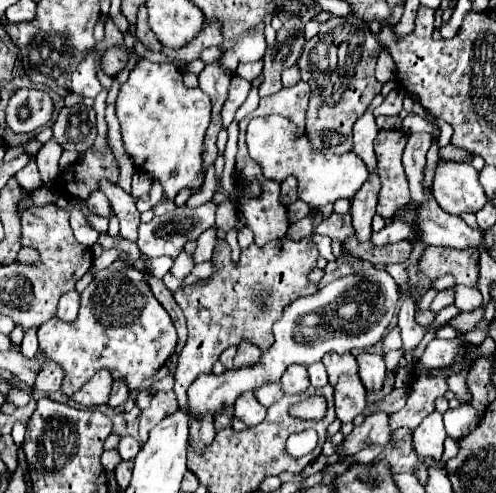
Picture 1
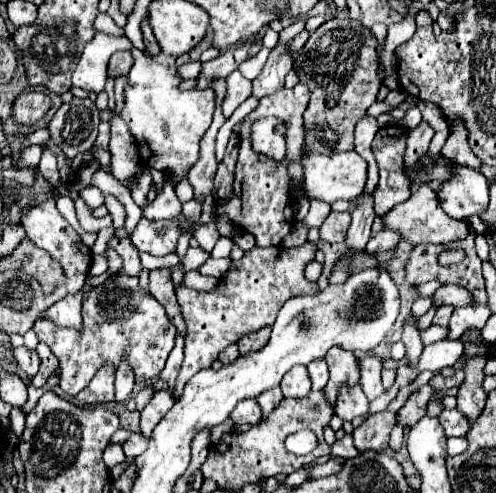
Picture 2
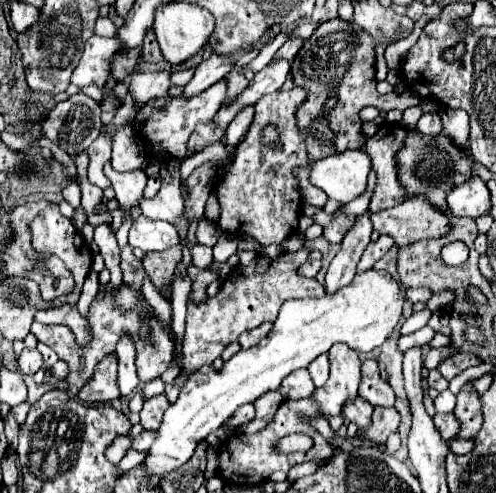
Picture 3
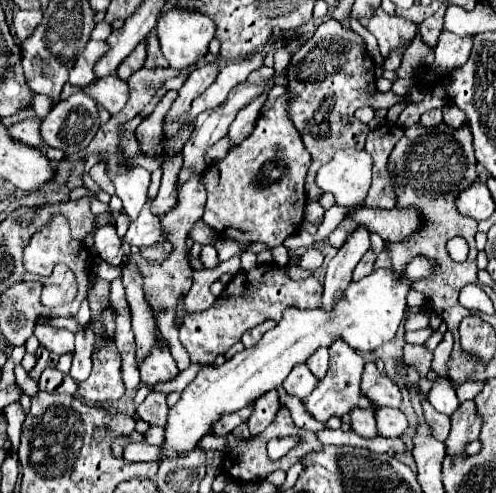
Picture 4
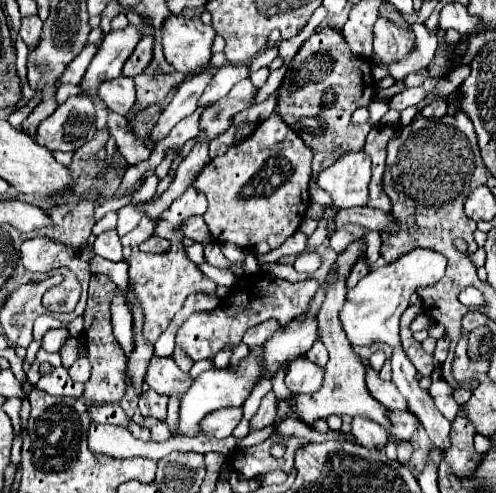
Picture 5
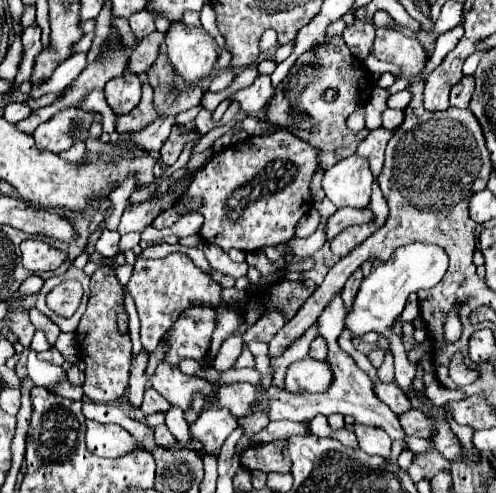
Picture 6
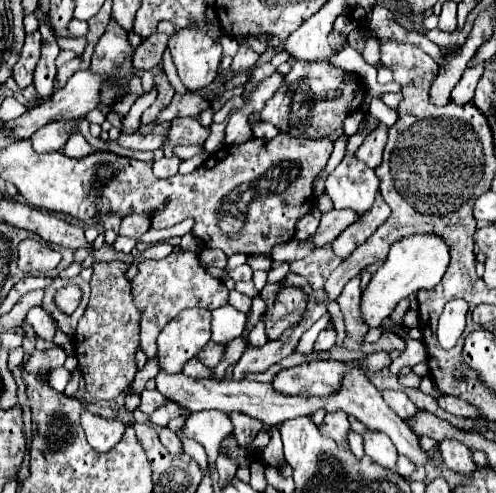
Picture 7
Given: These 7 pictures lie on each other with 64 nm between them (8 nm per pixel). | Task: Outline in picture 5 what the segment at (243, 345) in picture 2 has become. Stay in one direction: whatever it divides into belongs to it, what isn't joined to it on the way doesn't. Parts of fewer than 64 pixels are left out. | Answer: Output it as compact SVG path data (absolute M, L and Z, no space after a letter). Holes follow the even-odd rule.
M266 320L266 322L262 322L262 324L254 326L254 328L248 328L248 332L244 334L242 342L244 342L248 348L260 346L260 344L264 344L264 340L266 340L268 336L272 336L272 332L278 330L278 326L280 326L280 324L278 324L276 320Z

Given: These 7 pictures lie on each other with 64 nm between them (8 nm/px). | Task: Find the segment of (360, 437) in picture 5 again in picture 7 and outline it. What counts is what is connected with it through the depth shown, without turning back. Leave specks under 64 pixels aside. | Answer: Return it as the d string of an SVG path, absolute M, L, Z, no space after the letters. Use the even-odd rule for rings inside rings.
M366 430L362 434L364 438L364 452L378 464L386 466L386 468L396 468L396 458L398 452L392 444L392 440L388 440L388 436L384 436L384 432L372 432Z

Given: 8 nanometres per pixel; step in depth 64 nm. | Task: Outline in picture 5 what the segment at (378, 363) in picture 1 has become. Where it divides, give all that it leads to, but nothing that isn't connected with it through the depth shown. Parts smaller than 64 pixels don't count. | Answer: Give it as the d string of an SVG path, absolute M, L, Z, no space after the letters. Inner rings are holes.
M372 366L366 368L366 384L368 384L368 392L372 392L372 396L380 400L380 404L384 404L386 408L406 410L408 404L404 404L404 396L400 396L398 388L392 382L380 380L378 372Z

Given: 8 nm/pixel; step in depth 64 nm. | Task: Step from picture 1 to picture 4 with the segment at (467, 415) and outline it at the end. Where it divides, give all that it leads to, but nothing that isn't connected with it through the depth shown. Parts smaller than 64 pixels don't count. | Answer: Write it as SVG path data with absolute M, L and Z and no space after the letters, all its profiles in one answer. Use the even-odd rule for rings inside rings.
M422 396L422 406L424 406L424 416L426 416L426 422L430 424L432 432L434 432L434 438L436 440L446 440L448 438L448 432L450 432L450 416L446 414L440 414L436 412L428 400Z

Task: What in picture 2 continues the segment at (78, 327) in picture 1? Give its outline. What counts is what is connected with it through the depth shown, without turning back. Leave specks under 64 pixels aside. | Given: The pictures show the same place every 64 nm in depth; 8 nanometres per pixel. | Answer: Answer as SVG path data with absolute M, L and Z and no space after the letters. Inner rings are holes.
M108 272L108 280L102 286L94 286L83 296L82 307L82 330L60 328L50 320L40 320L34 326L38 340L44 342L60 362L62 376L58 386L68 396L76 396L100 366L112 364L118 368L124 358L134 372L136 384L152 380L162 372L166 358L176 344L176 330L164 308L138 286L136 276Z

